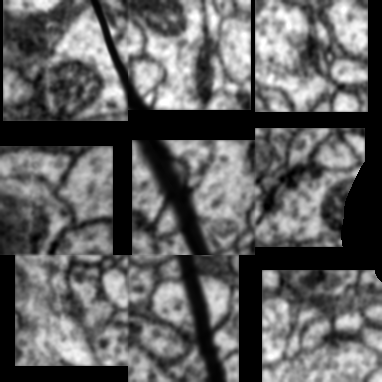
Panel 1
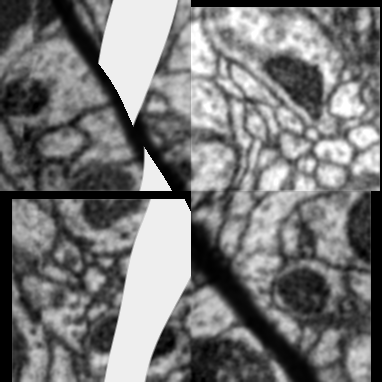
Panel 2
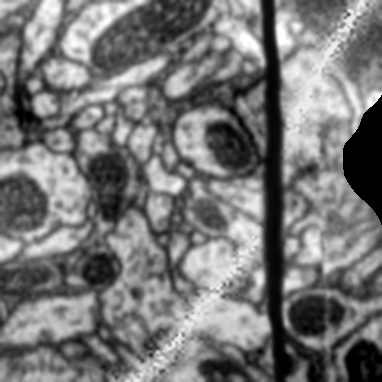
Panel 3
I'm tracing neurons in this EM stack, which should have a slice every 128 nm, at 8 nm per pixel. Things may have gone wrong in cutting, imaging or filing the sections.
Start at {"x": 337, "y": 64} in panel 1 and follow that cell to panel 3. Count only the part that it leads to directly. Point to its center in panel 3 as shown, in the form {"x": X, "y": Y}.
{"x": 62, "y": 76}

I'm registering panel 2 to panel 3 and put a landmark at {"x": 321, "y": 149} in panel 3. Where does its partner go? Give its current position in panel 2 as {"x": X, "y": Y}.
{"x": 22, "y": 121}

